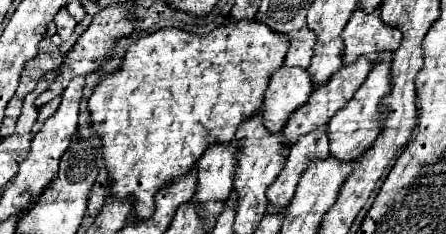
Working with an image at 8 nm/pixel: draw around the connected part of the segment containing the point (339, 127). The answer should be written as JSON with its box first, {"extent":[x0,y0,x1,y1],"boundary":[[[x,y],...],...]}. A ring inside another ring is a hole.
{"extent":[327,53,393,163],"boundary":[[[383,53],[383,59],[379,65],[375,65],[367,77],[367,81],[359,87],[355,97],[347,103],[345,109],[341,109],[327,125],[327,135],[329,135],[329,155],[347,163],[363,155],[363,151],[377,139],[379,135],[379,125],[383,123],[383,113],[379,111],[379,103],[383,95],[389,93],[391,89],[391,59],[393,53]]]}

